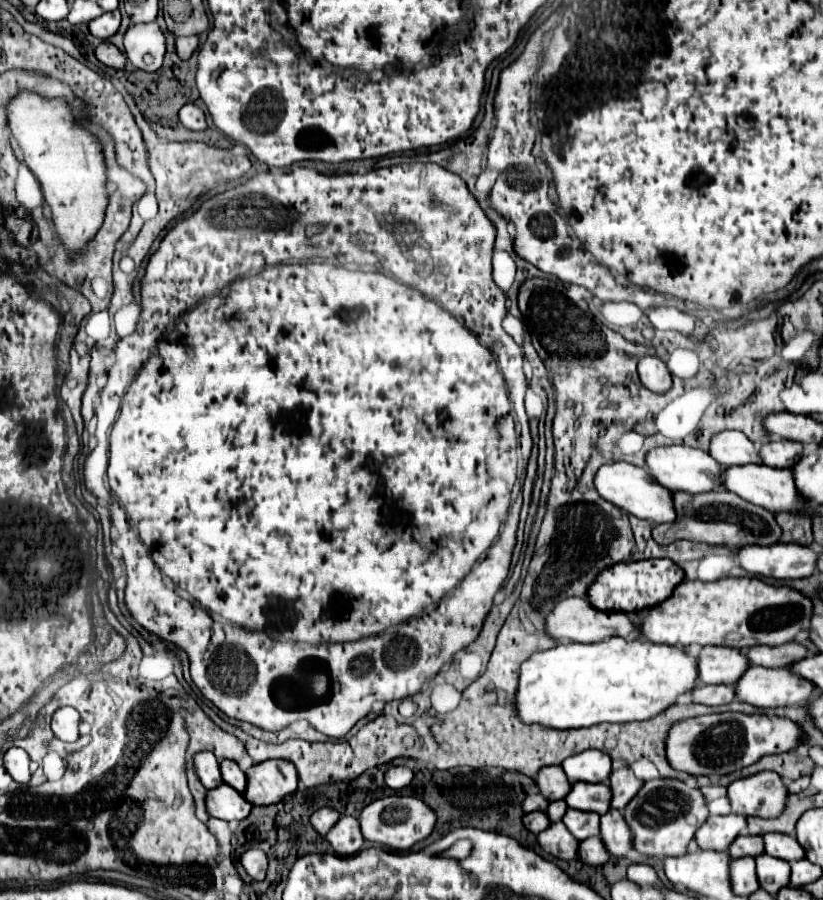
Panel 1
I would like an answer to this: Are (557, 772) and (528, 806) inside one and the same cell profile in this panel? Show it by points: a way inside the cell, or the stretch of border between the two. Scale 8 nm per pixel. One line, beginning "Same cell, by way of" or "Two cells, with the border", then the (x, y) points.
Two cells, with the border (535, 791), (538, 791), (541, 795), (543, 795), (545, 799), (547, 799), (547, 801), (550, 802)

